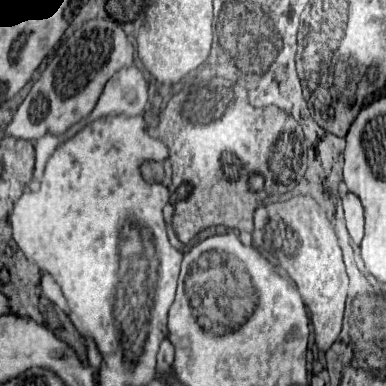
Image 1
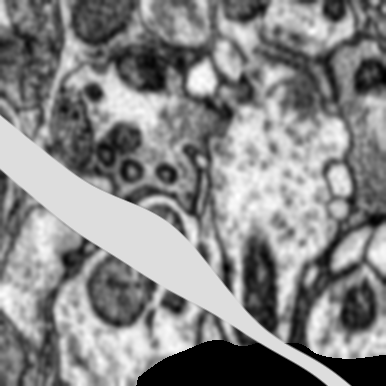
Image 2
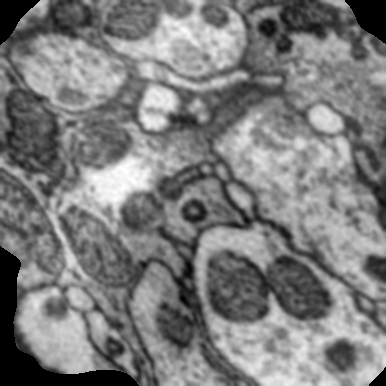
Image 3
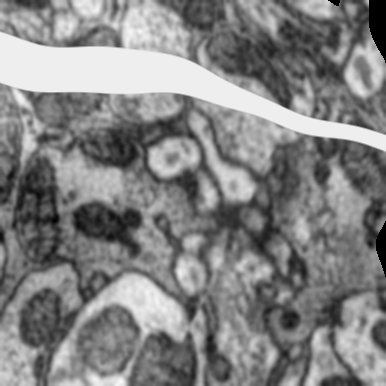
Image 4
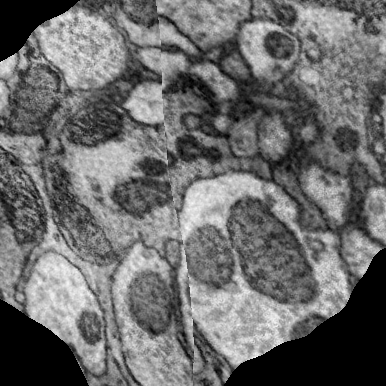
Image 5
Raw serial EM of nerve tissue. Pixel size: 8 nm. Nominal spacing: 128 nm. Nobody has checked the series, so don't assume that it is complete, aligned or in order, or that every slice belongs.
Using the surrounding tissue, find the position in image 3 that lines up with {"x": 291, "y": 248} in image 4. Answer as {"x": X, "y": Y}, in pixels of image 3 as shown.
{"x": 309, "y": 110}

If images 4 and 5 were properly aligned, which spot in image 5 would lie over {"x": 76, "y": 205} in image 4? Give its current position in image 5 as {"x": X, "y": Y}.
{"x": 108, "y": 193}

